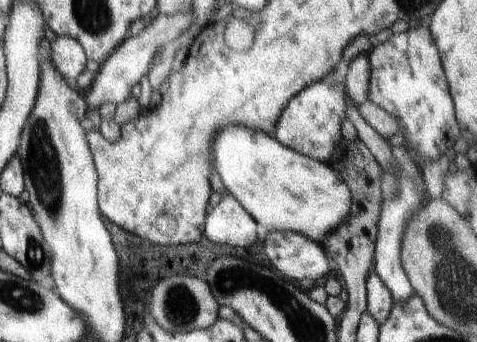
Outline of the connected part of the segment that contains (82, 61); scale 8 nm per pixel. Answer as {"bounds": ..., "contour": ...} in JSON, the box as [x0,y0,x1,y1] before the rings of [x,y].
{"bounds":[50,36,87,85],"contour":[[[68,36],[57,37],[50,47],[50,62],[54,70],[74,85],[78,76],[87,69],[86,54],[80,42]]]}

